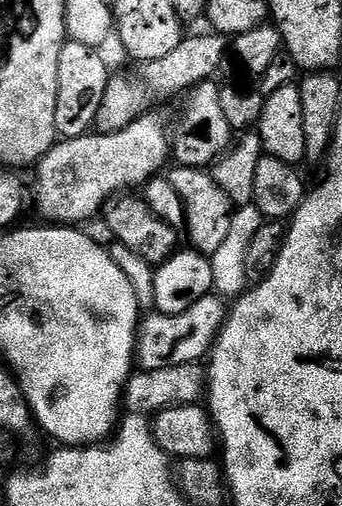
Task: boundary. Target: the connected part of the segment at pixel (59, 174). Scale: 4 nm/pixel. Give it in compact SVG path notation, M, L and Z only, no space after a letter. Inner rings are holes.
M155 113L134 119L129 125L125 125L125 129L108 135L88 133L76 139L63 139L47 150L34 168L35 207L47 218L44 220L48 224L83 225L79 223L89 222L98 211L100 214L120 193L135 189L131 187L142 188L149 180L156 178L168 166L167 159L169 163L169 127Z

